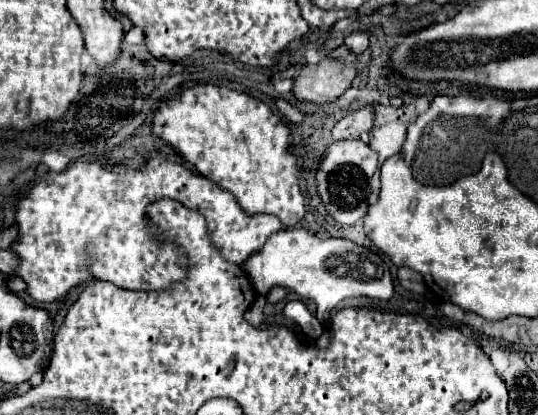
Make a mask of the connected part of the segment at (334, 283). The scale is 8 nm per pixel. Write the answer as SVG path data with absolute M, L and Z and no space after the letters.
M302 227L282 229L270 235L266 245L242 263L242 269L246 269L246 275L260 295L266 295L274 285L280 285L292 289L304 299L312 299L318 305L318 321L322 325L328 325L330 311L346 297L372 297L386 301L394 293L388 265L368 247L346 239L322 241Z

